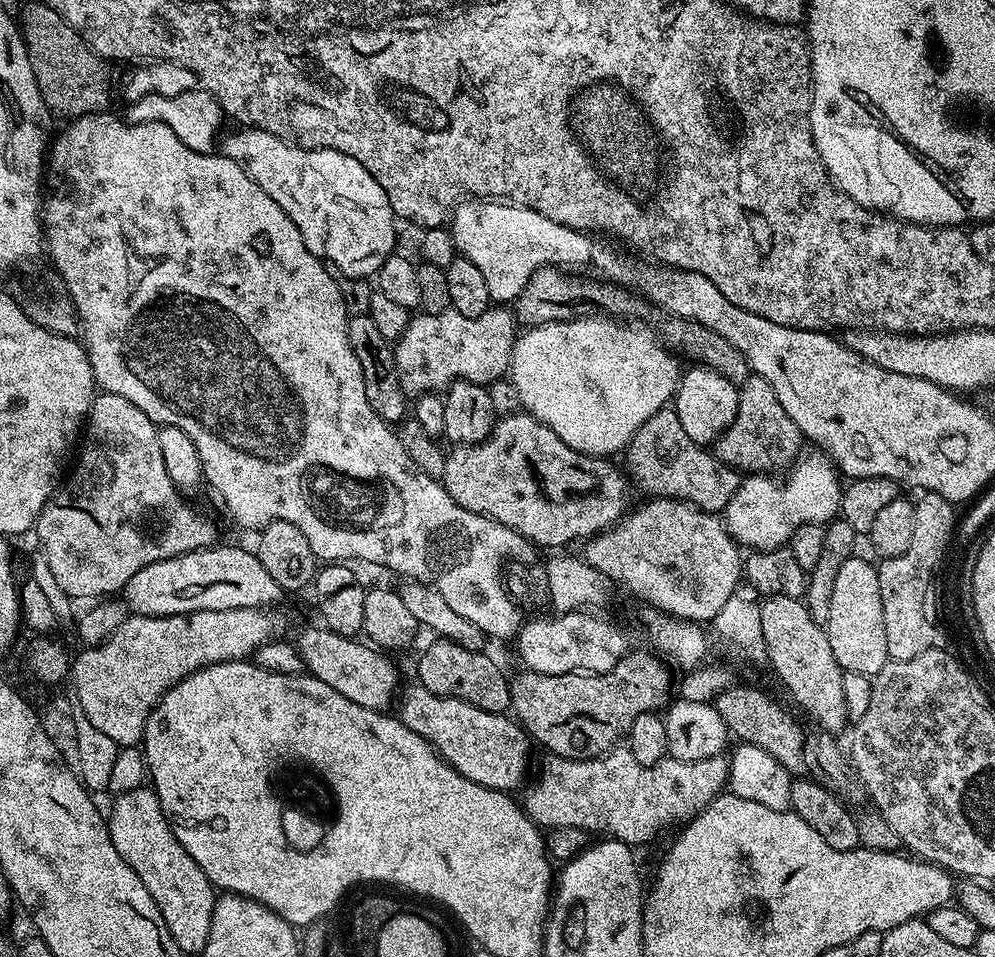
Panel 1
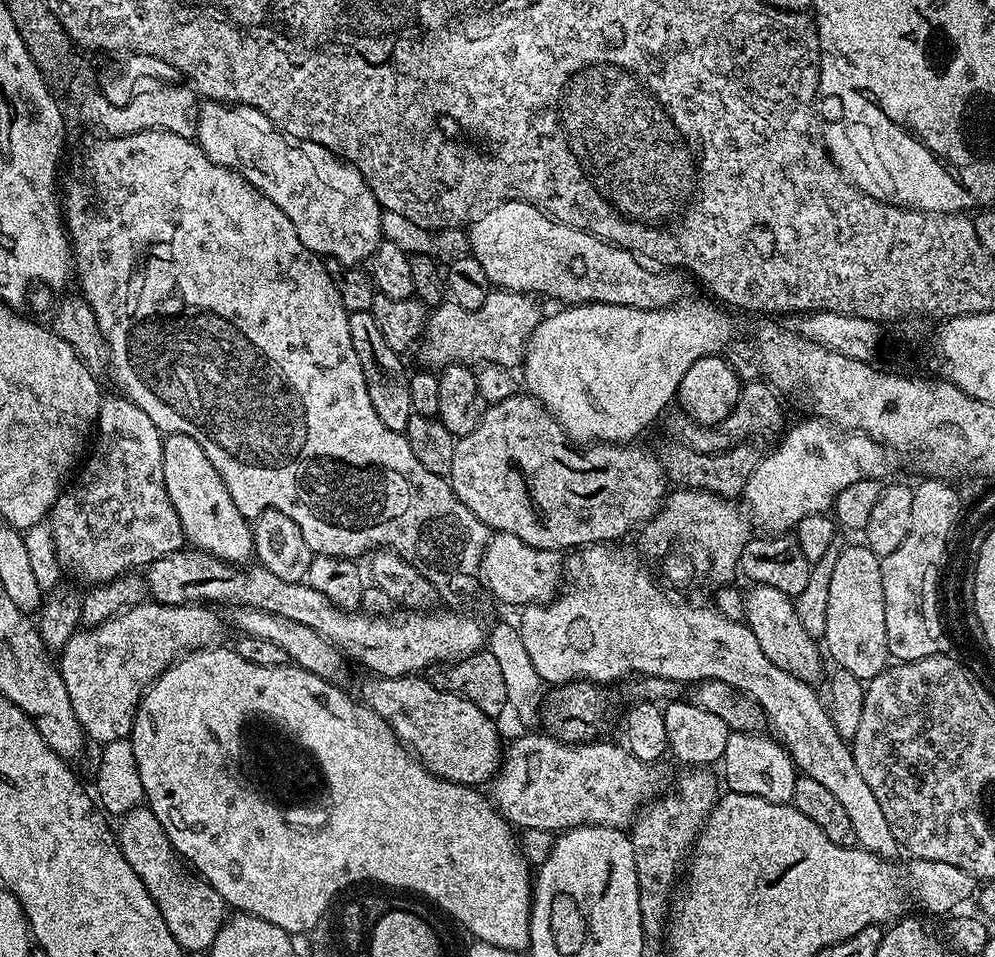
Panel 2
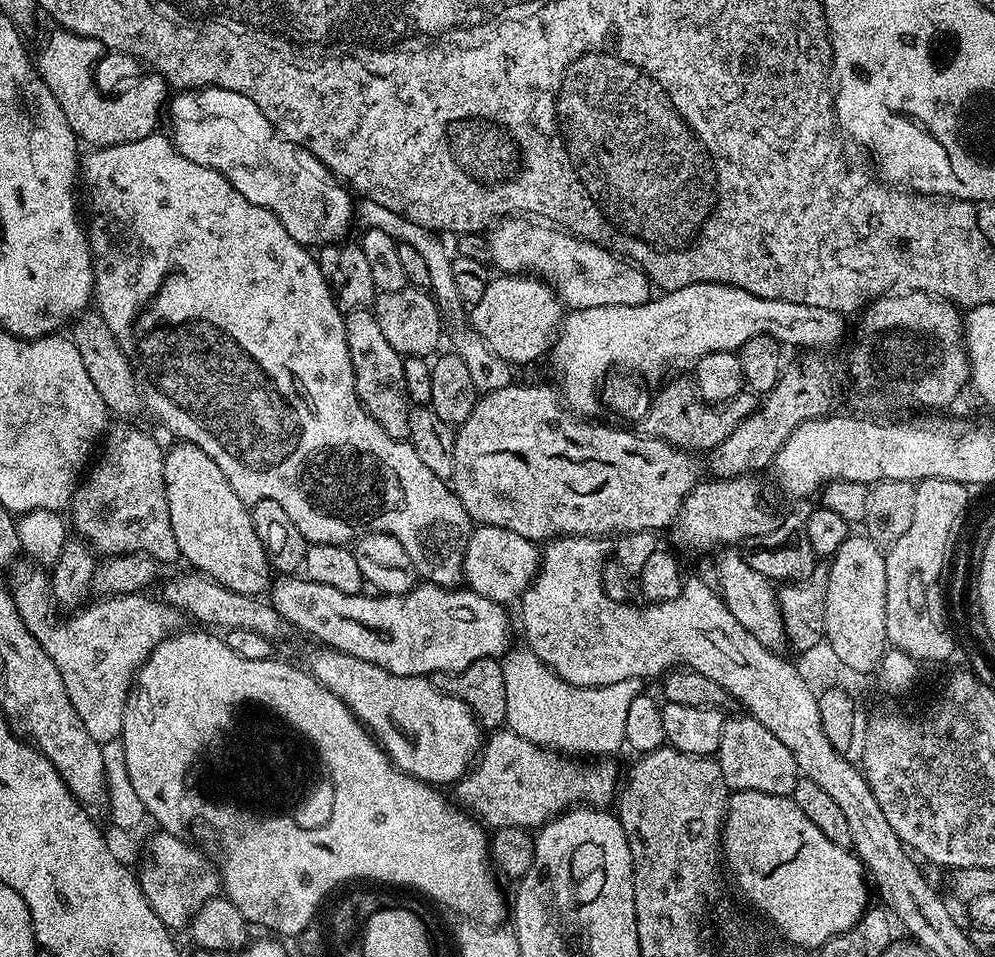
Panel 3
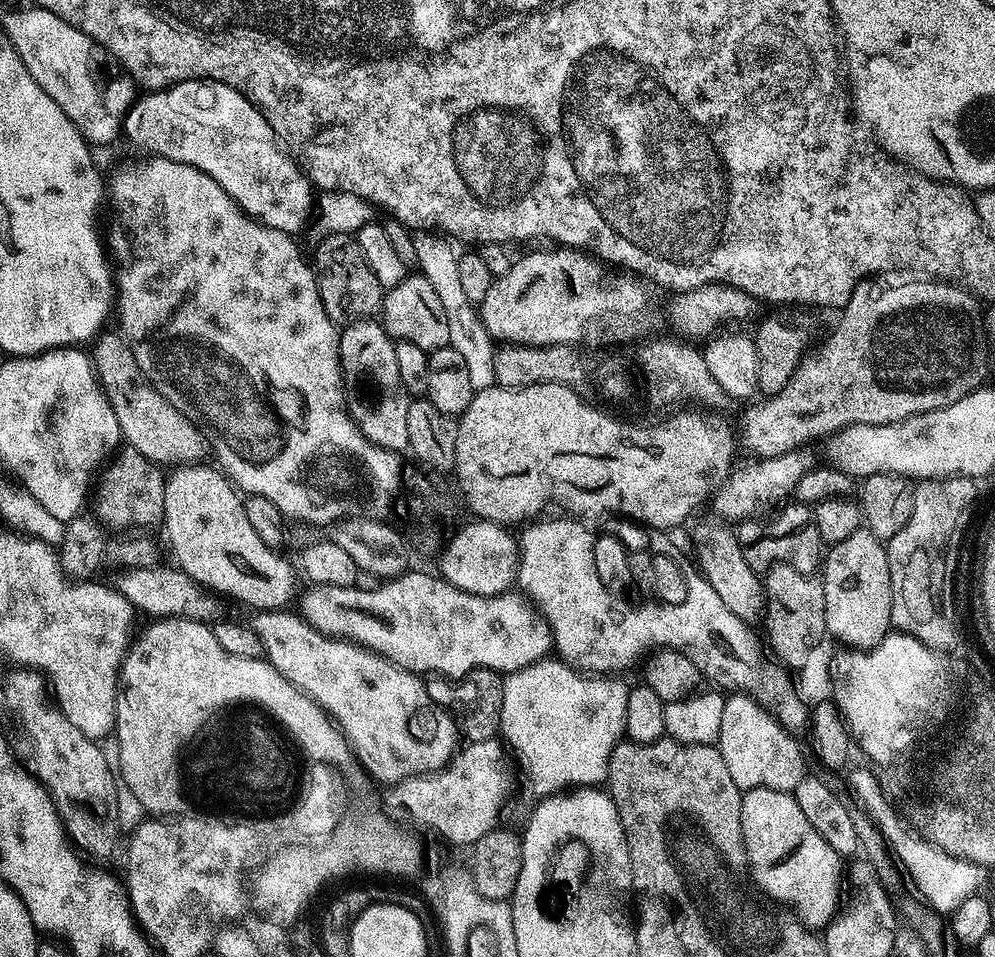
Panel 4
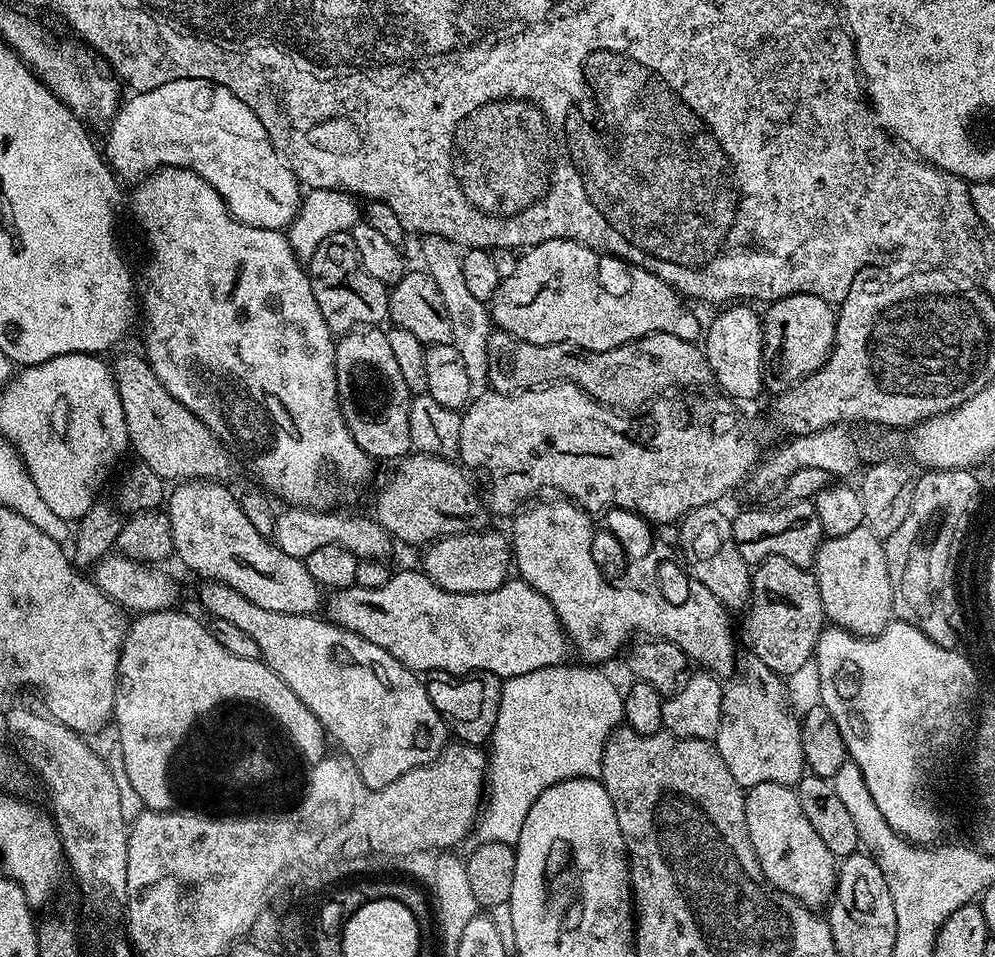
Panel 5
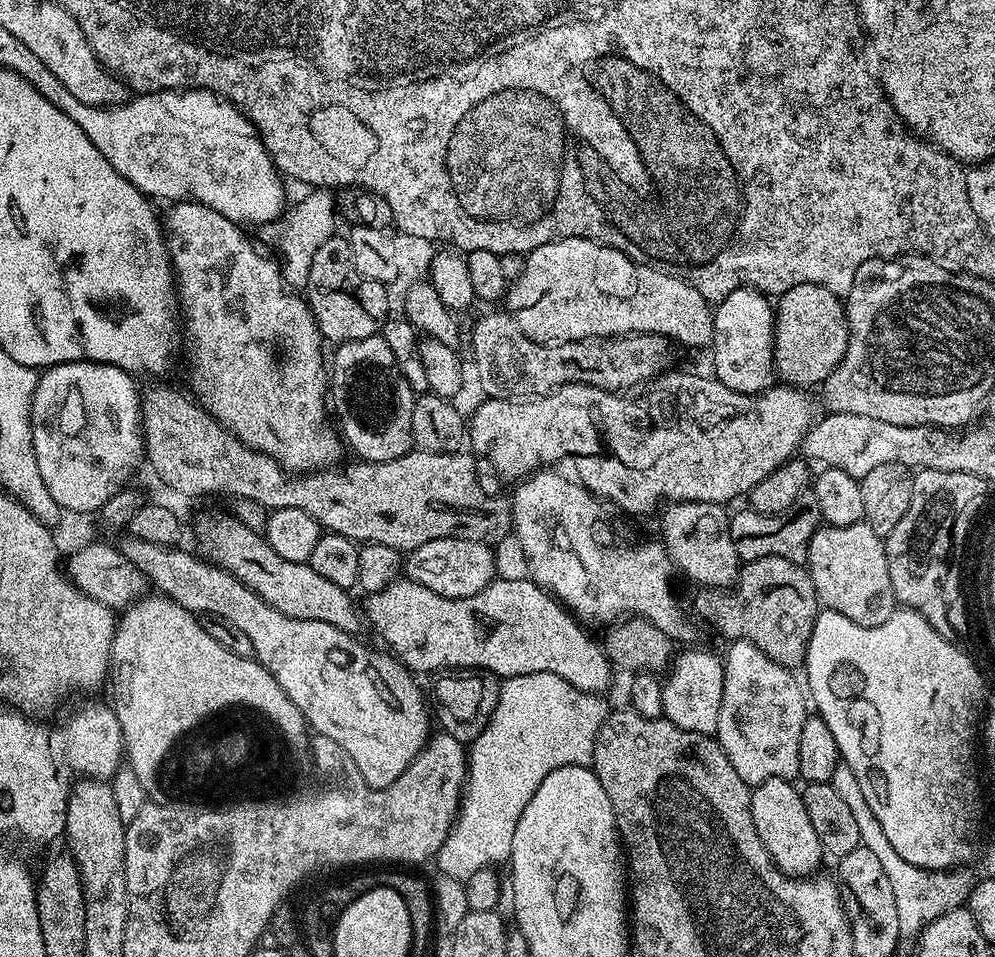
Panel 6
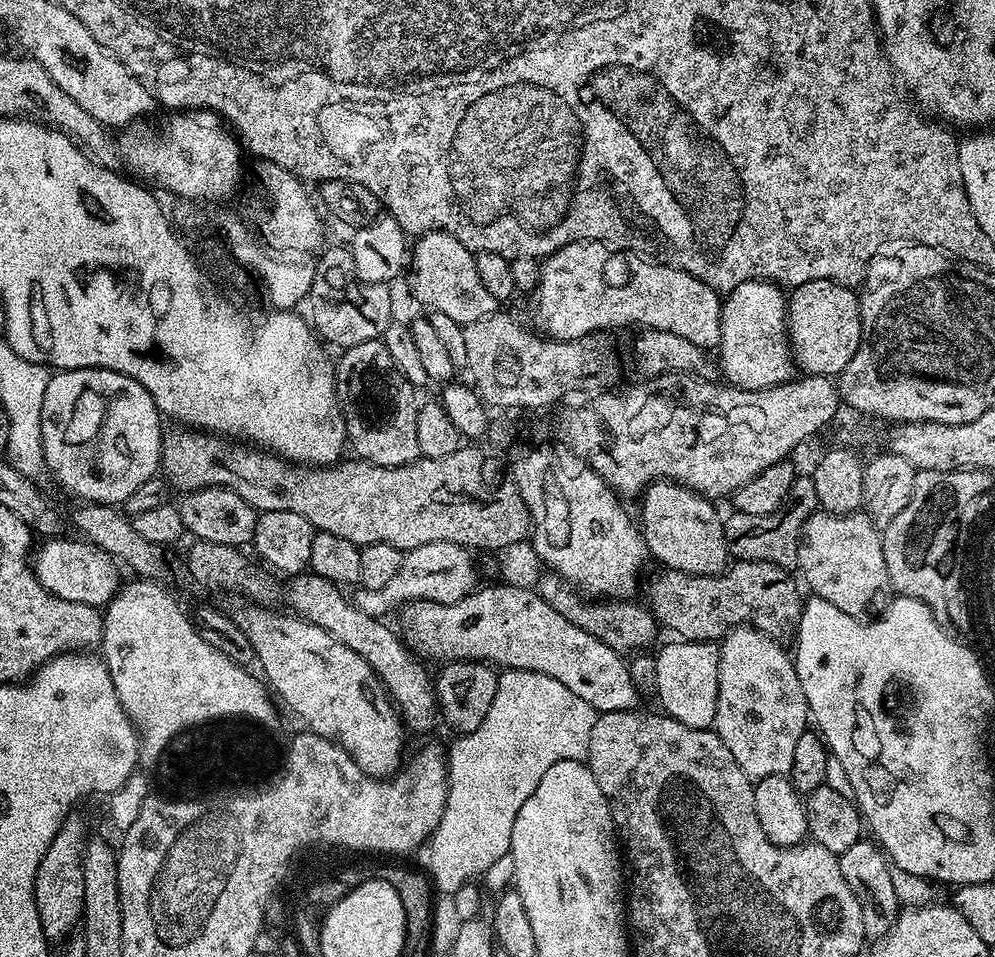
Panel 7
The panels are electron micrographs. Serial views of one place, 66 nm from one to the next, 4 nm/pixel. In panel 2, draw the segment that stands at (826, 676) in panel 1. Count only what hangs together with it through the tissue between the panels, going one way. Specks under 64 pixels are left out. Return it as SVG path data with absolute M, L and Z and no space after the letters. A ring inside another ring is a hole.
M758 584L749 587L749 589L749 592L745 591L742 596L744 601L742 618L748 625L748 629L754 634L754 638L758 638L758 646L762 646L762 654L766 654L766 658L770 658L770 662L774 662L774 666L782 666L782 670L797 676L799 680L816 682L820 676L820 652L822 656L822 648L817 637L810 635L806 626L802 626L802 618L798 618L795 599L782 594L782 590L774 590L774 586Z

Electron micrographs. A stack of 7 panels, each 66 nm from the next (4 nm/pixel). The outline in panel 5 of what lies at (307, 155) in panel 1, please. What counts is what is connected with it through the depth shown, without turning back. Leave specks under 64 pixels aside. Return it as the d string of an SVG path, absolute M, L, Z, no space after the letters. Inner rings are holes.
M178 78L149 92L137 92L131 98L124 109L122 106L112 116L104 144L102 140L102 155L117 177L136 182L162 168L185 168L210 182L224 199L228 211L242 223L277 230L289 227L300 210L302 185L273 146L258 114L242 98L226 90L226 86L202 78Z

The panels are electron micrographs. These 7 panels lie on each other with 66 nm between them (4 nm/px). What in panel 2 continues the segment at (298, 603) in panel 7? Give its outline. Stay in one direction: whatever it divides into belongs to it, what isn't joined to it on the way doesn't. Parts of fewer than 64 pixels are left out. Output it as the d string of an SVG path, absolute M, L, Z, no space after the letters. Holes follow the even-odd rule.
M169 432L162 446L162 478L166 482L166 494L174 502L178 522L182 522L185 541L195 551L205 552L228 564L244 566L253 559L252 524L234 506L230 490L222 482L218 470L206 458L206 450L181 432Z

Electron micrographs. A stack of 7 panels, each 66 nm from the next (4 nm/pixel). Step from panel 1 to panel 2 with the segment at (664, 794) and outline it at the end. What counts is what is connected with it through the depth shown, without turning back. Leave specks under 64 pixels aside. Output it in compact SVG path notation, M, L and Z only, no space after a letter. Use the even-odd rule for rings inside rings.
M551 734L543 735L520 736L509 747L507 745L500 769L488 786L493 804L517 829L533 828L559 834L583 824L597 824L624 830L636 819L637 812L661 791L659 767L643 764L619 743L607 744L604 738L600 738L595 742L565 744Z

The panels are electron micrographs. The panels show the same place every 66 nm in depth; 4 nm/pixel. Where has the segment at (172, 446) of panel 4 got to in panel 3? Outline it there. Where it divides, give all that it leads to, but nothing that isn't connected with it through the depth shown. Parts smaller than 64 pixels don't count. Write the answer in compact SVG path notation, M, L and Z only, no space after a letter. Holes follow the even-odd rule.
M85 310L75 317L71 328L70 338L75 342L78 354L82 354L82 366L86 366L86 374L90 374L90 382L94 382L98 394L102 394L102 402L106 402L109 413L116 415L117 412L120 418L136 418L132 416L142 412L140 387L136 384L130 362L122 346L118 346L118 338L111 332L110 326L106 326L99 312Z

